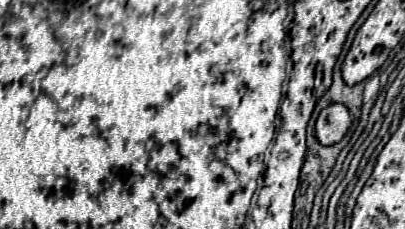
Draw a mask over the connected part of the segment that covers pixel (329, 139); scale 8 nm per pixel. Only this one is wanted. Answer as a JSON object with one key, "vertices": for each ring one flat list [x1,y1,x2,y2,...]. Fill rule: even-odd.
{"vertices":[[333,103,321,111,315,125,315,135,319,137,321,145,335,145,345,137,351,123,349,109,341,103]]}

